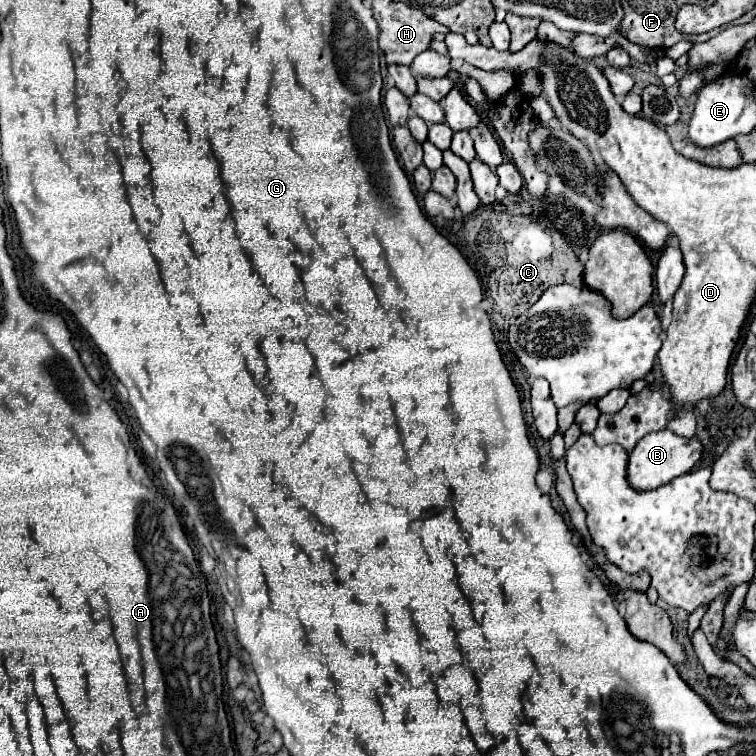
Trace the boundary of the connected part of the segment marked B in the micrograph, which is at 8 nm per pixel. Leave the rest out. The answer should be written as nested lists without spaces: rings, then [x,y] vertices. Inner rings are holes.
[[[669,429],[649,433],[641,441],[637,441],[637,447],[633,451],[629,451],[627,481],[629,481],[629,485],[633,485],[633,489],[639,489],[639,491],[655,489],[655,487],[669,483],[671,479],[687,473],[701,459],[701,453],[703,453],[703,447],[695,437],[687,439]]]

